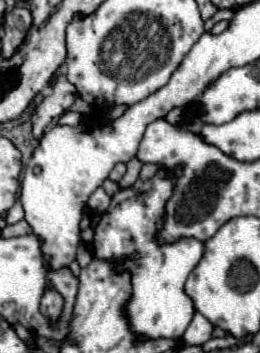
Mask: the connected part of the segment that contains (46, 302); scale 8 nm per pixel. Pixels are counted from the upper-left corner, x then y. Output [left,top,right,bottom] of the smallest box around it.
[41,289,63,321]

